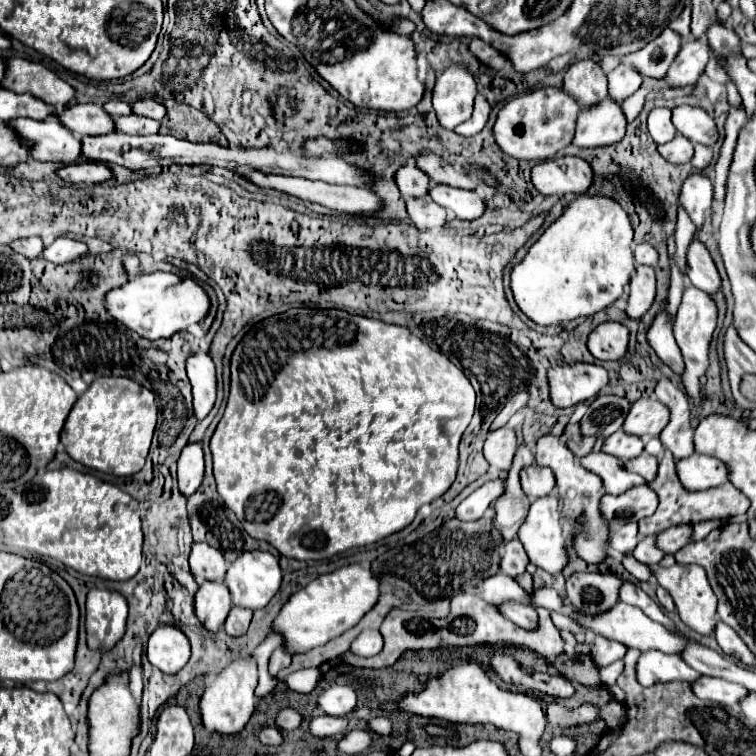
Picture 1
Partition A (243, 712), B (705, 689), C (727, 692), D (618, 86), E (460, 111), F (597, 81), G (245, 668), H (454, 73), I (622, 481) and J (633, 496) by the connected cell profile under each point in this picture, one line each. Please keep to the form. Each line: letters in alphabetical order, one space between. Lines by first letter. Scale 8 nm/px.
A G
B C
D
E H
F
I
J

